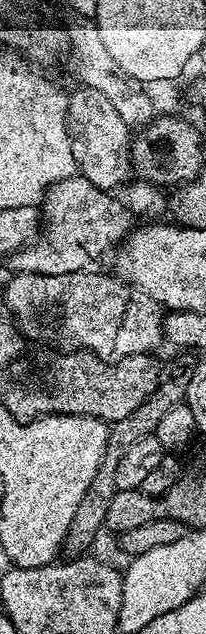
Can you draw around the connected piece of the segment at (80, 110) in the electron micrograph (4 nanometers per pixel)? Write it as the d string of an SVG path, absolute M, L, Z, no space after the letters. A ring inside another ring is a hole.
M80 86L68 94L68 120L72 135L72 151L79 177L90 180L98 188L109 192L123 184L132 173L132 139L130 128L118 116L114 104L98 92L98 88Z

